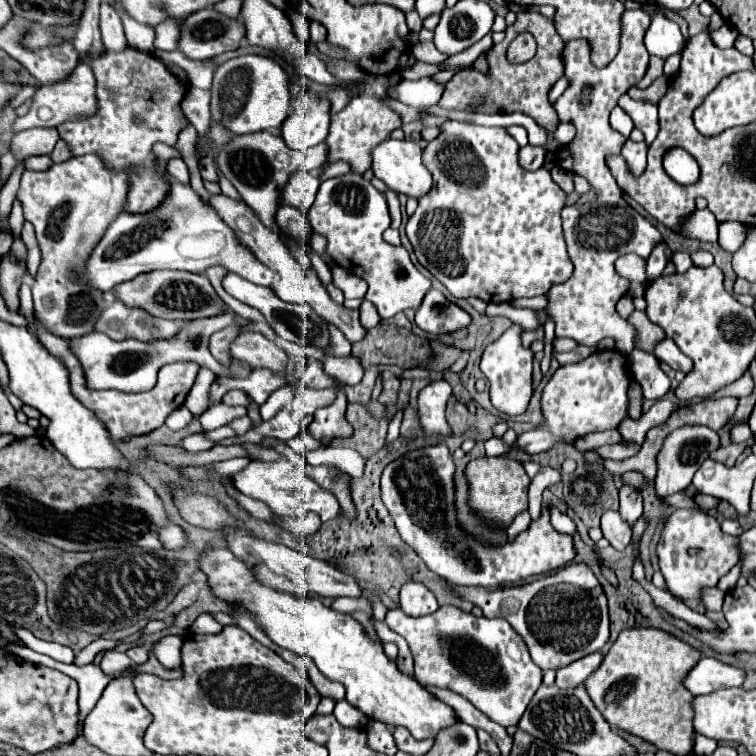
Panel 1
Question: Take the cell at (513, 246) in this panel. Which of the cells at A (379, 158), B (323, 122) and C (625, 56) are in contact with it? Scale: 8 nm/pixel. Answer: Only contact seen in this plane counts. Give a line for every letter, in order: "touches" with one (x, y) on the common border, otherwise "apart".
A: touches (428, 171)
B: apart
C: touches (566, 251)

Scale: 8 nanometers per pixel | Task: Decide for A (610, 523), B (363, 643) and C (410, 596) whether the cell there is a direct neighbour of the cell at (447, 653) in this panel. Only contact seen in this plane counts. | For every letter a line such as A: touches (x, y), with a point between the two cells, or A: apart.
A: apart
B: touches (419, 681)
C: touches (416, 616)

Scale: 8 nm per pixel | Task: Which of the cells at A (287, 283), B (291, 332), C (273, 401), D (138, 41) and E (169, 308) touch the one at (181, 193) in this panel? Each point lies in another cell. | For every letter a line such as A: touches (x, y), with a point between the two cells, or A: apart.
A: touches (242, 241)
B: touches (249, 280)
C: apart
D: apart
E: touches (158, 269)

